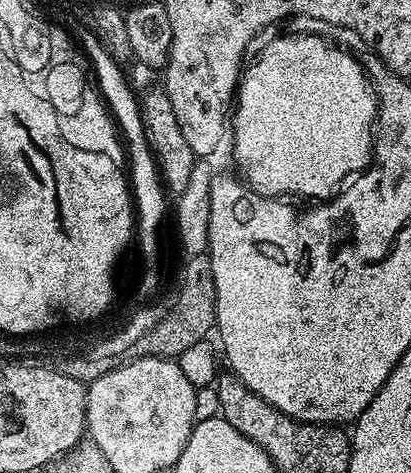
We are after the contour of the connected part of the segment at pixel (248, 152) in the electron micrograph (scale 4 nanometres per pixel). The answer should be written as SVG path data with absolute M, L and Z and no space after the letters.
M285 35L282 39L273 39L258 53L257 60L251 63L244 68L235 96L235 106L231 112L231 143L233 139L233 155L237 158L238 167L236 170L244 176L252 190L259 191L266 197L302 195L303 198L309 199L305 201L328 200L346 180L364 171L371 162L375 146L375 120L379 100L365 69L358 59L356 61L343 48L336 47L335 44L328 43L327 40L320 39L317 35Z

